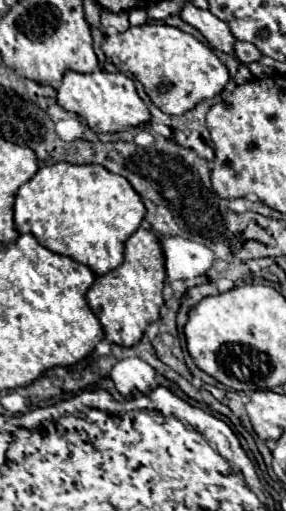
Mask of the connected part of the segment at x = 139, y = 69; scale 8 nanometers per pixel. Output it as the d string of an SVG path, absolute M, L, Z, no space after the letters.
M166 24L132 26L122 34L108 36L102 50L118 70L128 70L144 86L150 100L162 112L174 116L192 110L206 98L214 98L230 79L228 68L218 60L210 46Z

